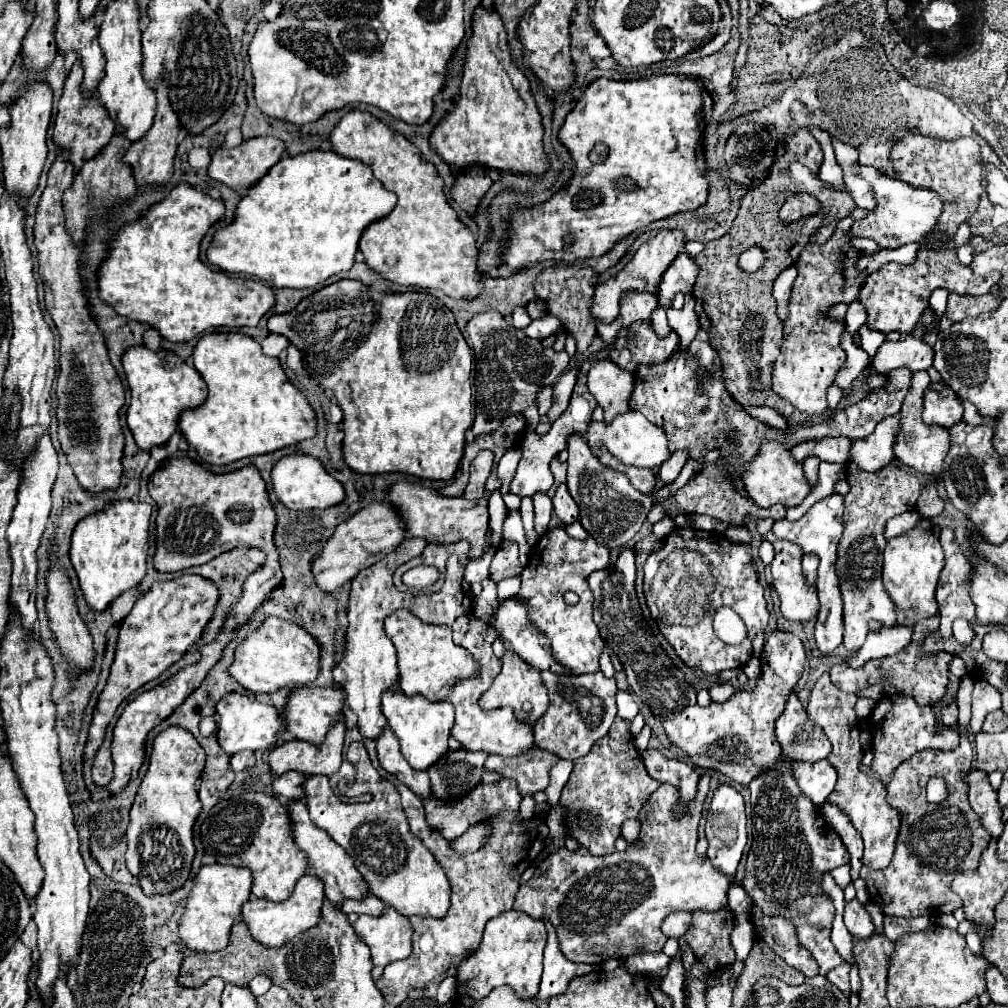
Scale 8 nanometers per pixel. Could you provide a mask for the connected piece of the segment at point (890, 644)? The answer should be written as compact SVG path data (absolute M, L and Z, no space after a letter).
M893 625L893 627L883 627L881 631L871 631L867 635L867 641L865 645L847 659L847 665L849 667L861 667L867 659L873 659L873 657L889 657L889 655L895 655L899 653L901 649L907 647L907 643L911 641L911 629L907 627L899 627L899 625Z

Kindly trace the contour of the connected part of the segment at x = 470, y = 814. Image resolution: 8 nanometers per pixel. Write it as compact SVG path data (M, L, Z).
M501 779L497 785L487 785L481 783L479 787L475 787L465 799L455 801L455 803L441 803L437 799L421 799L423 807L425 807L425 819L431 827L435 827L441 835L445 835L447 839L455 839L459 835L465 833L465 829L473 823L485 821L487 817L499 815L501 811L517 811L522 801L522 795L515 787L515 781L511 779Z

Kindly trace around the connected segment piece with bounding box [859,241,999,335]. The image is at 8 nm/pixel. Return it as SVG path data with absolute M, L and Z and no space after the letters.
M925 241L917 251L917 259L911 265L899 265L895 261L883 265L879 271L871 273L859 293L867 309L867 325L883 333L899 331L911 333L919 321L921 311L929 305L929 295L937 287L945 287L959 295L985 295L999 281L999 273L989 273L987 277L977 277L969 267L959 265L955 249L931 249Z

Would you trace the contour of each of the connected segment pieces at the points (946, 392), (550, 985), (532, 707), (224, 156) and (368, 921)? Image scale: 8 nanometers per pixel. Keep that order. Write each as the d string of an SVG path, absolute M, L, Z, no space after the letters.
M935 367L927 369L931 383L943 383L941 391L927 389L923 395L923 423L927 425L941 425L941 427L951 427L951 423L957 423L963 417L963 405L955 391L943 381L939 371Z
M543 919L543 921L547 927L547 933L549 933L549 941L545 945L545 955L543 955L543 979L541 979L541 989L537 993L539 1001L547 1001L547 999L551 999L551 995L563 993L571 979L593 971L591 965L567 961L567 957L563 957L559 945L557 945L559 941L557 941L555 927L551 925L551 921L547 921L547 919Z
M505 651L503 655L503 665L501 665L501 673L495 677L495 681L491 683L491 687L479 697L479 707L481 709L497 709L497 707L513 707L515 715L519 721L527 723L527 725L535 725L541 715L547 711L549 705L549 697L547 697L547 689L543 687L541 675L535 667L531 667L527 661L519 659L515 653Z
M251 137L251 139L245 139L241 145L233 147L233 149L227 149L225 145L217 147L211 153L211 163L209 163L207 171L209 171L211 179L243 193L243 191L247 191L247 187L251 183L261 179L263 171L269 171L281 159L283 151L285 151L285 145L277 137Z
M385 907L379 917L359 915L359 919L353 923L353 929L371 949L375 981L381 977L385 965L411 955L413 927L407 917L399 915L391 907Z

